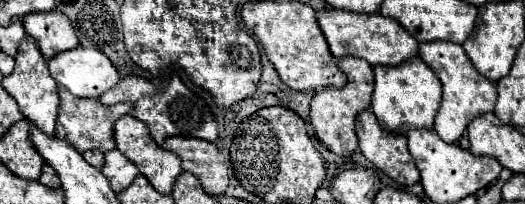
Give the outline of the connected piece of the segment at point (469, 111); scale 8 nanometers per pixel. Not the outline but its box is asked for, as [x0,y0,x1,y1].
[418,41,496,143]

